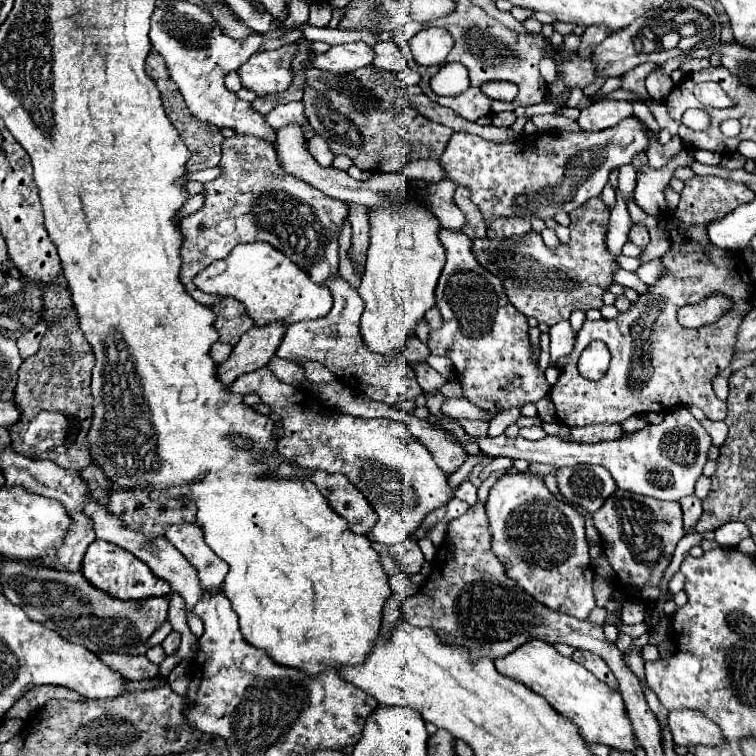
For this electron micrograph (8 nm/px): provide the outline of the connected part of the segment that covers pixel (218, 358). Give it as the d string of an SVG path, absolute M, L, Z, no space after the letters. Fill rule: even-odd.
M215 342L215 344L211 346L211 352L209 352L209 356L211 356L217 364L223 362L223 360L227 358L227 354L231 354L231 346L221 344L221 342Z

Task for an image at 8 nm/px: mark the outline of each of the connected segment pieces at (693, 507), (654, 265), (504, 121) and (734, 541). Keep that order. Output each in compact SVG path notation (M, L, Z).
M691 494L691 496L681 498L679 504L681 504L681 508L683 508L685 530L691 530L691 526L695 526L695 520L701 518L701 512L703 512L703 508L701 508L701 500L699 500L695 494Z
M656 258L647 264L643 264L636 275L647 285L655 284L663 275L665 268L660 258Z
M505 111L495 114L492 118L492 124L496 127L509 128L514 124L516 118L514 111Z
M729 522L727 526L719 526L719 530L715 530L715 540L719 542L719 546L737 546L743 538L749 536L747 526L743 526L743 522Z

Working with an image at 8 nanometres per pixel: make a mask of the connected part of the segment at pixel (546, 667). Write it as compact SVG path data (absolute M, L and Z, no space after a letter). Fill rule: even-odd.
M541 640L525 642L511 654L495 660L495 668L503 676L525 684L529 690L543 696L553 710L569 718L579 728L579 734L587 742L603 742L605 746L617 750L635 750L633 726L627 718L621 694L607 688L607 684L599 682L591 672L575 664L571 658L561 656L551 644Z

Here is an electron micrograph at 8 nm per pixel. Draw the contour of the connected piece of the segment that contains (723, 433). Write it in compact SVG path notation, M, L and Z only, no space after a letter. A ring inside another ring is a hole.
M709 418L701 420L701 426L707 430L707 434L711 436L713 446L723 446L725 438L727 438L727 424L725 422L713 422Z

